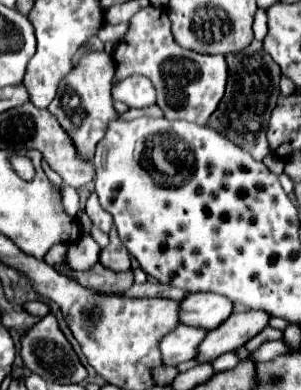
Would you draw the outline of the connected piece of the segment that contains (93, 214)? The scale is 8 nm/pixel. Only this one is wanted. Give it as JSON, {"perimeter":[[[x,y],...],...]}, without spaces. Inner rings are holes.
{"perimeter":[[[91,193],[89,199],[87,199],[87,205],[85,205],[85,213],[91,217],[91,221],[105,233],[109,233],[109,229],[113,227],[113,217],[99,205],[99,199],[97,199],[97,193]]]}

